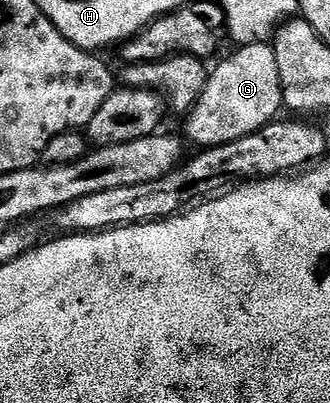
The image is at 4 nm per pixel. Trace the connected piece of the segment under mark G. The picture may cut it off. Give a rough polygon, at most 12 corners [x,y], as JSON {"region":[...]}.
{"region":[[274,46],[208,74],[185,116],[199,149],[262,132],[282,107]]}

